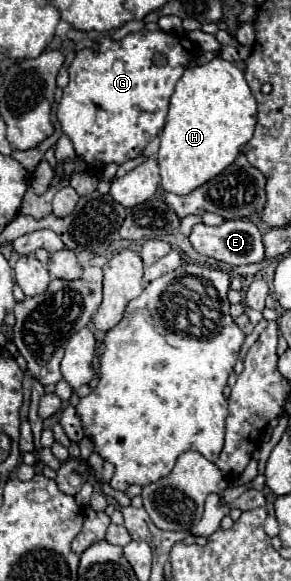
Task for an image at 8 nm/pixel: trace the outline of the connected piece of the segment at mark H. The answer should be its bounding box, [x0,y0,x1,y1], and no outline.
[157,57,257,195]

